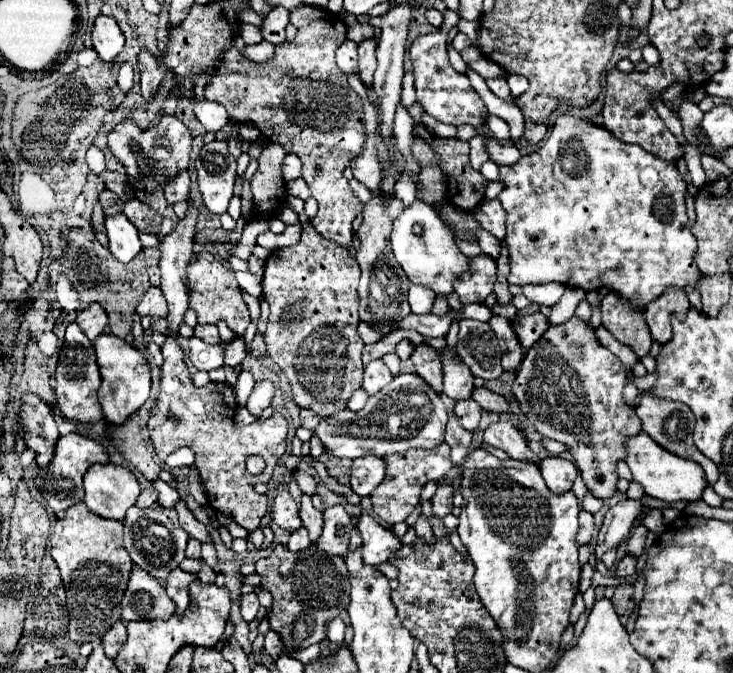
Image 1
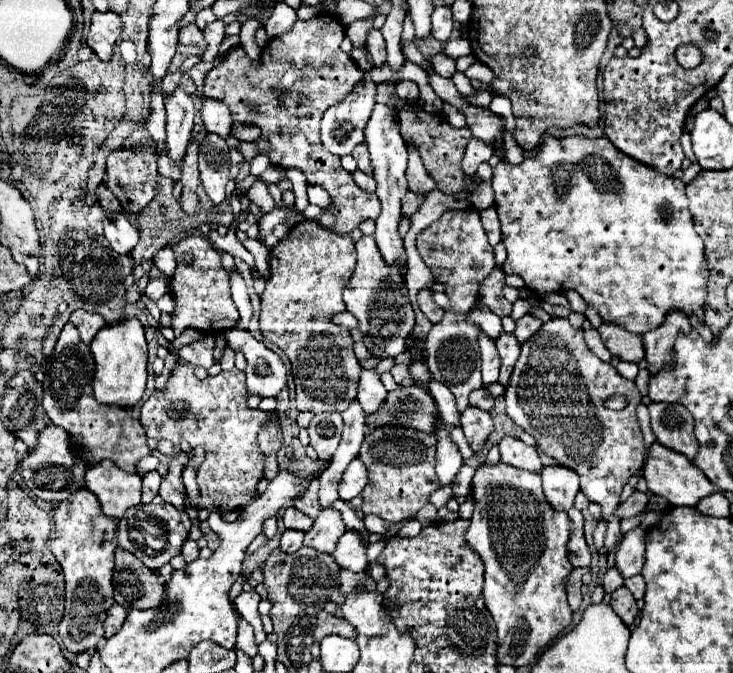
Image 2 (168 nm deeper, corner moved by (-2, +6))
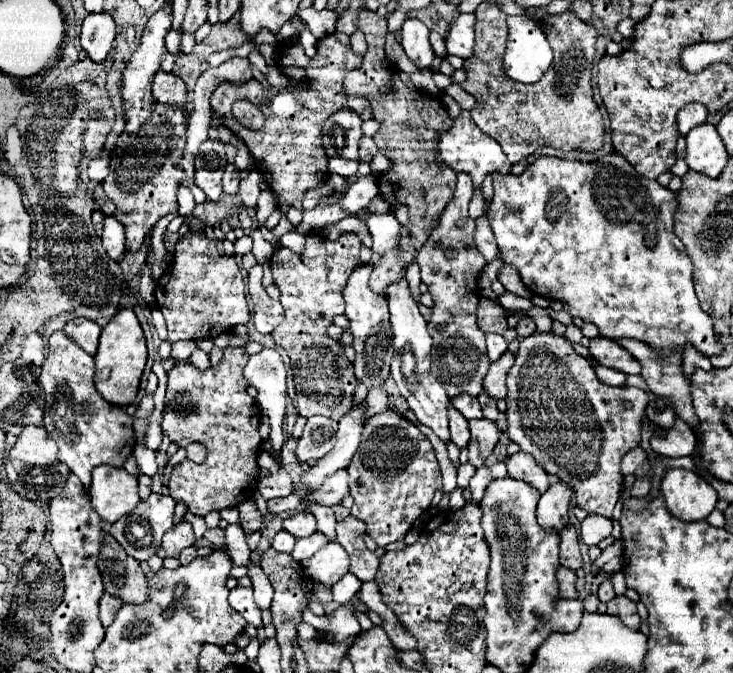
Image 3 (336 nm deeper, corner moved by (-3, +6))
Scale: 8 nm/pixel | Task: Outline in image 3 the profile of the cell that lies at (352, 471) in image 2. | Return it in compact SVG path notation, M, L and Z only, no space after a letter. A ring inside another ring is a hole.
M347 469L337 471L333 477L327 477L327 481L315 491L309 493L305 499L309 503L321 503L321 505L339 505L349 495L349 473Z

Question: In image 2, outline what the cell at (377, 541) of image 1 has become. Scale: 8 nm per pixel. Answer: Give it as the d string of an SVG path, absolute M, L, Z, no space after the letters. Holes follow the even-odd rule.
M346 531L336 549L332 551L332 559L340 569L348 569L354 573L360 573L366 569L366 545L362 543L362 537L358 531Z

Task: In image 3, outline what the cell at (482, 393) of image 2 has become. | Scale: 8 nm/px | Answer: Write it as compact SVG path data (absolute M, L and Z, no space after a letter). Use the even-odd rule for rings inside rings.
M459 395L451 399L455 409L459 409L463 413L465 419L481 419L481 405L477 401L477 397L471 395Z

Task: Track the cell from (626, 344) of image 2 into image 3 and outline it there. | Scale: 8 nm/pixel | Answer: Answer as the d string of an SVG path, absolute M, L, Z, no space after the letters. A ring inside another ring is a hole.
M607 337L591 339L589 353L605 367L619 369L629 375L641 371L641 365L637 365L637 359L627 349L623 349L619 343L615 343L613 339L607 339Z

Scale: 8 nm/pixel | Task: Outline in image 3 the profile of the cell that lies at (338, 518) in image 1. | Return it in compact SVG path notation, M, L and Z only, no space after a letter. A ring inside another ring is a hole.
M315 531L313 535L305 537L305 539L297 539L295 543L295 549L291 551L291 557L295 561L307 561L309 557L313 557L321 547L325 547L329 543L329 539L321 533L321 531Z

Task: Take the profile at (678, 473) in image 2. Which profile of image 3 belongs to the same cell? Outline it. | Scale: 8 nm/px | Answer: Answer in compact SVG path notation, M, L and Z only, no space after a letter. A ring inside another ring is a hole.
M667 469L661 479L661 493L667 509L683 521L707 519L717 503L717 491L709 481L687 469Z

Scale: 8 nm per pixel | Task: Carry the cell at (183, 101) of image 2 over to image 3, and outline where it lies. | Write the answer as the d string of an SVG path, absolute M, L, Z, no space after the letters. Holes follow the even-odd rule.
M159 71L153 79L153 97L159 103L165 105L181 105L185 109L187 105L187 89L181 77L173 73L163 73Z

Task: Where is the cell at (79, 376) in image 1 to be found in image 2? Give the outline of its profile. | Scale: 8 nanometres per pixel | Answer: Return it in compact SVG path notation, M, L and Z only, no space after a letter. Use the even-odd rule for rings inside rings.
M66 323L52 355L46 359L46 377L44 377L44 399L42 407L50 421L62 427L70 435L72 453L86 465L96 465L102 459L114 461L120 469L136 473L136 463L142 457L148 457L146 433L138 419L132 419L126 409L112 405L102 405L94 399L92 393L94 361L88 345L84 345L72 323Z

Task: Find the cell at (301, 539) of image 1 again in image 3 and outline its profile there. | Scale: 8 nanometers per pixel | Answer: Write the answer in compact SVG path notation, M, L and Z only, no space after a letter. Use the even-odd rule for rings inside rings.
M279 531L279 533L275 535L275 539L273 539L273 549L281 551L281 553L291 553L295 541L297 541L297 539L295 539L291 533L287 533L287 531Z

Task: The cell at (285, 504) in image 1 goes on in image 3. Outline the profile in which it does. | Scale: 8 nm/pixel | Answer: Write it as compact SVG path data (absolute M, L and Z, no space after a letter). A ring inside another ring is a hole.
M301 511L301 513L295 513L291 517L287 517L283 521L283 529L289 531L291 535L295 535L297 539L301 537L307 537L315 531L317 523L315 523L315 517L309 513L309 511Z

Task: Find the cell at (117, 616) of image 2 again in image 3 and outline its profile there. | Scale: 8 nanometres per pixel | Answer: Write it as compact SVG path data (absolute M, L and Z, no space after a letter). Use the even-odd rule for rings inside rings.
M103 595L101 597L101 611L99 611L99 619L103 623L103 627L109 627L113 623L113 617L117 615L117 611L121 609L121 599L113 597L113 595Z

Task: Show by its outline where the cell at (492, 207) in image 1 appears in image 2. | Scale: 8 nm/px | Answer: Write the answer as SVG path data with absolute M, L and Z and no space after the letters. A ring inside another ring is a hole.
M490 207L490 209L484 209L480 211L480 217L482 217L482 225L484 225L484 231L488 235L488 243L494 247L496 243L500 243L500 221L496 217L496 209Z

